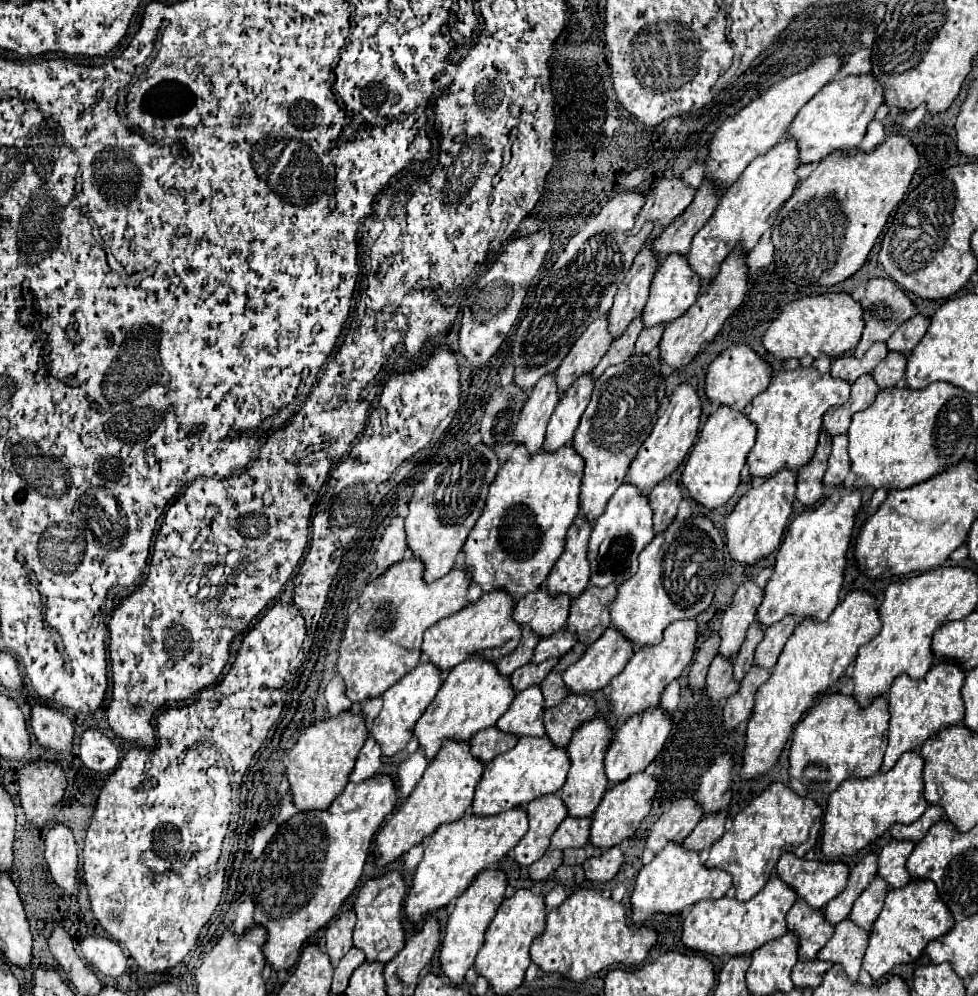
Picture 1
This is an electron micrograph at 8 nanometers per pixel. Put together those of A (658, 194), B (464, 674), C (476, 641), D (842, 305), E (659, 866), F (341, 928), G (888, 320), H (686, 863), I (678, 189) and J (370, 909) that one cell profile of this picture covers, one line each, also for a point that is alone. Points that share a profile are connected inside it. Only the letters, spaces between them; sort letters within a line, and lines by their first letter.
A I
B
C
D
E H
F
G
J

